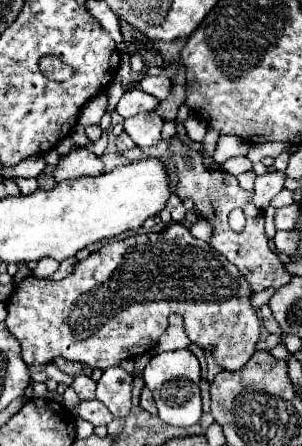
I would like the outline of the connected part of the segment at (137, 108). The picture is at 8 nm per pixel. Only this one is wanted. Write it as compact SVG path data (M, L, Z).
M135 88L133 92L127 92L121 96L119 104L117 104L117 114L121 114L123 118L131 118L143 110L155 110L155 106L159 104L159 100L151 94L145 94L143 90Z

